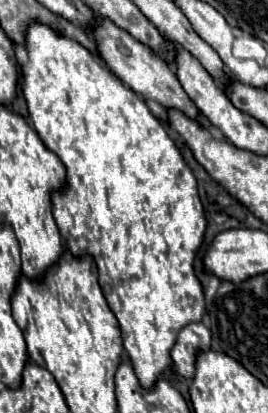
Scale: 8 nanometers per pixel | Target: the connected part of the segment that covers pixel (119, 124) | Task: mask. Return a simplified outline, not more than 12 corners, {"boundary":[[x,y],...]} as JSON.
{"boundary":[[30,21],[22,93],[66,167],[140,383],[206,313],[196,177],[144,97]]}

